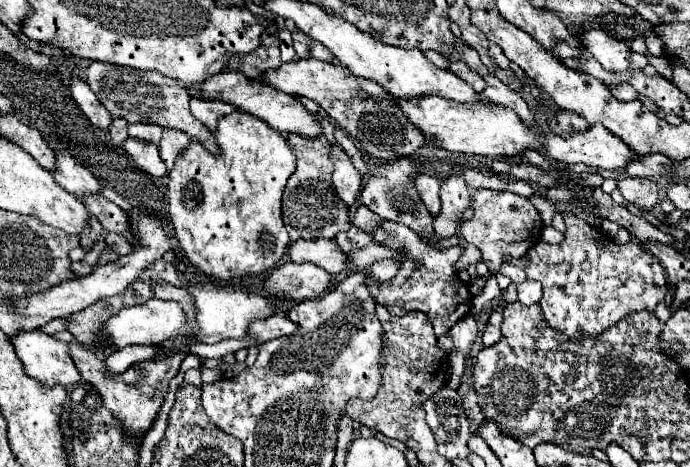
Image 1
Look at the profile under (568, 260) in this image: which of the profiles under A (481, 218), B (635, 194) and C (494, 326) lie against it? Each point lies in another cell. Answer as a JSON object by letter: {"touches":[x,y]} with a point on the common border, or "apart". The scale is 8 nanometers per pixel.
{"A":{"touches":[532,246]},"B":"apart","C":"apart"}

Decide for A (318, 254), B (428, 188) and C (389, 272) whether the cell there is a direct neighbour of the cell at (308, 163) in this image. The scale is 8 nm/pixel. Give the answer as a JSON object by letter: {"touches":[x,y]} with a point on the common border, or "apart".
{"A":{"touches":[312,239]},"B":"apart","C":"apart"}

